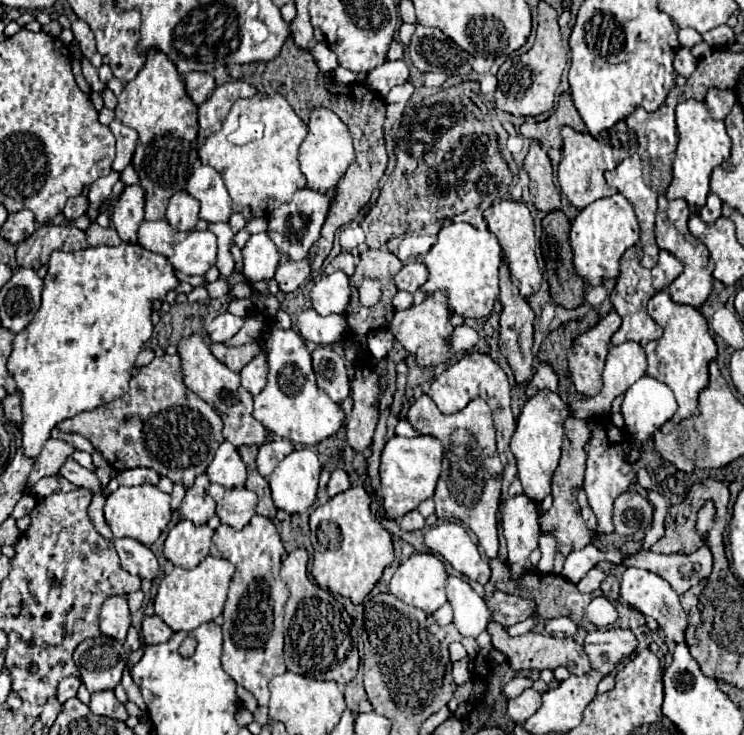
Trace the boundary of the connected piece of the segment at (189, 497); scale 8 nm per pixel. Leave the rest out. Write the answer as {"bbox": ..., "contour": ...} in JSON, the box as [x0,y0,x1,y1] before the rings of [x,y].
{"bbox":[180,474,216,526],"contour":[[[206,474],[198,476],[194,486],[186,490],[186,496],[184,496],[184,502],[182,502],[182,510],[180,510],[182,516],[192,520],[198,526],[206,524],[216,512],[216,504],[208,496],[208,486],[210,486],[208,476]]]}

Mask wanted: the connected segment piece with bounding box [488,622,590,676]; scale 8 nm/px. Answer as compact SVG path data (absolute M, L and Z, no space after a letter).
M492 622L488 626L488 632L492 636L494 648L500 650L508 658L512 670L516 670L516 672L518 670L544 670L544 668L554 670L558 666L566 666L572 674L578 674L578 676L590 672L590 662L588 662L584 648L578 642L574 642L572 638L556 638L556 636L544 634L544 632L528 632L528 634L510 638L506 634L506 628L498 622Z

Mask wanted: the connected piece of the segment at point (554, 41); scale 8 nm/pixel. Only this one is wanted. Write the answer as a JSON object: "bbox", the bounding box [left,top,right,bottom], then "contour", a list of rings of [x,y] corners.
{"bbox":[496,2,569,116],"contour":[[[540,2],[538,4],[538,30],[536,30],[534,46],[516,58],[508,58],[498,70],[498,90],[496,90],[496,106],[514,116],[538,116],[542,112],[552,110],[554,96],[560,86],[560,76],[569,59],[569,49],[560,38],[558,14],[556,10]]]}

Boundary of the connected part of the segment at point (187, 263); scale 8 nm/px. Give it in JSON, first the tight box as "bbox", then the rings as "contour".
{"bbox":[170,230,218,276],"contour":[[[210,230],[190,232],[186,240],[174,246],[174,256],[170,258],[172,266],[188,276],[206,274],[210,266],[216,264],[218,246],[214,234]]]}

